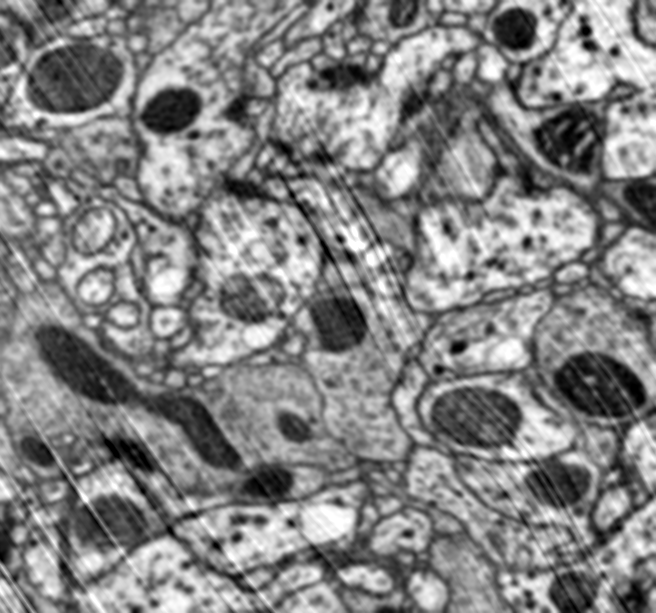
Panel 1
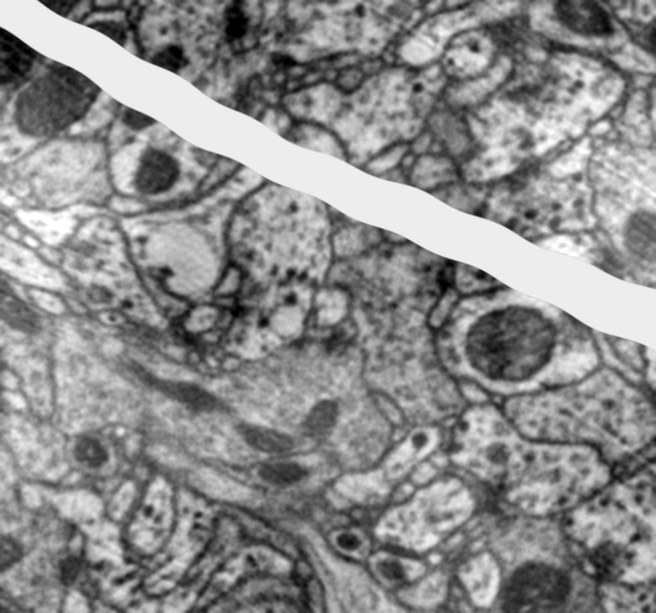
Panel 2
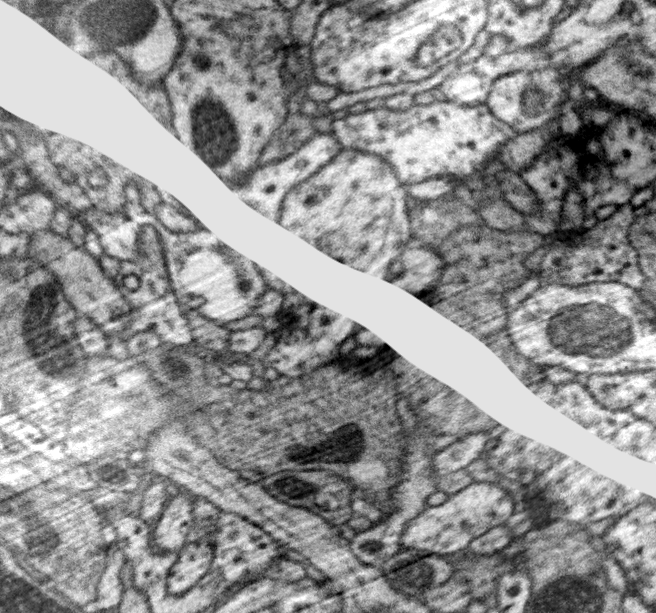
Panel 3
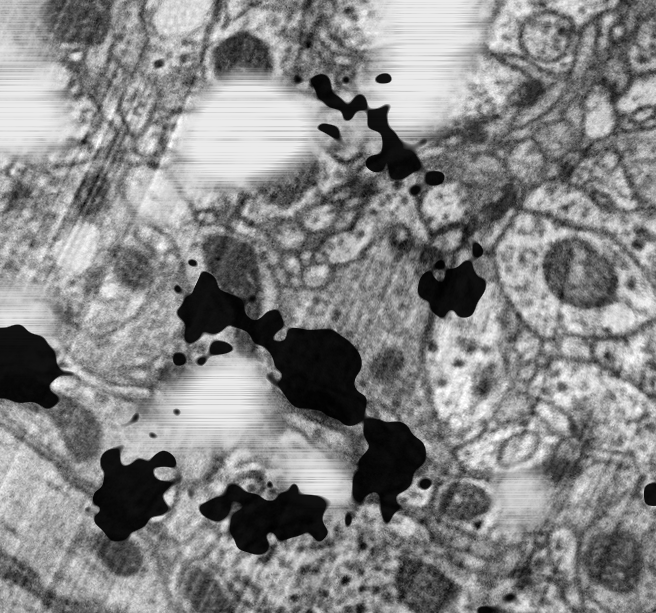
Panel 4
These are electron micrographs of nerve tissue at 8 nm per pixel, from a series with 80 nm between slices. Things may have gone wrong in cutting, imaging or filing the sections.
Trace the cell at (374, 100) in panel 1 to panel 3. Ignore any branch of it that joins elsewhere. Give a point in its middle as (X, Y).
(363, 54)

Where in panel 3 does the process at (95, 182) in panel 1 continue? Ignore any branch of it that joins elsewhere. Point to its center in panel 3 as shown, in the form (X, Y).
(78, 149)

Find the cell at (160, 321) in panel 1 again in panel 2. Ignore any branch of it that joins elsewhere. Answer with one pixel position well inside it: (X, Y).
(203, 318)

